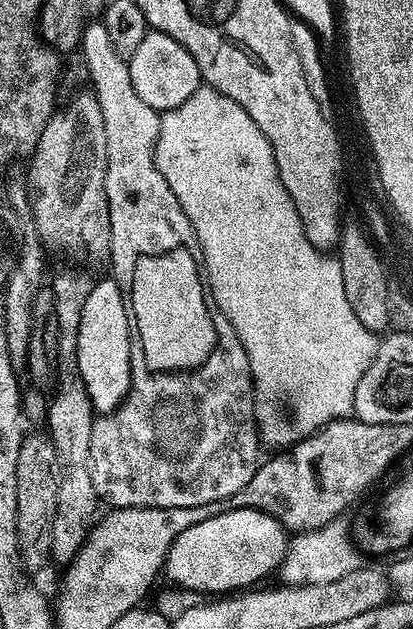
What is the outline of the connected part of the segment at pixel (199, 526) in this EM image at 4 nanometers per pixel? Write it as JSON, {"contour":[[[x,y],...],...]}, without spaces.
{"contour":[[[242,506],[240,510],[221,512],[198,522],[193,528],[187,528],[169,548],[165,574],[175,581],[172,583],[176,587],[198,590],[203,596],[227,596],[232,592],[243,592],[278,571],[287,556],[288,542],[289,531],[276,518],[260,510],[252,510],[249,506]]]}

